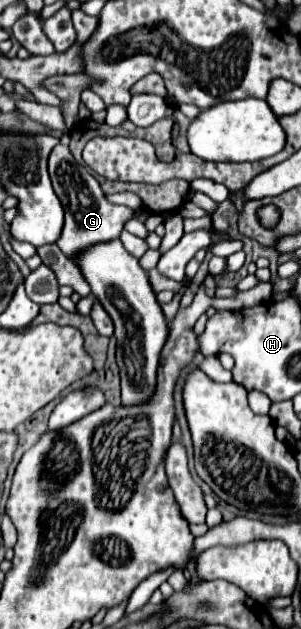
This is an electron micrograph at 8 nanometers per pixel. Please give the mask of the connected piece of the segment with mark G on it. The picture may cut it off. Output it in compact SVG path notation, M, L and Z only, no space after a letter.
M64 144L54 146L54 150L50 154L48 170L50 170L50 180L54 186L54 192L58 194L60 202L64 206L64 228L62 228L62 236L56 240L56 244L68 258L72 258L80 250L88 248L90 244L108 242L108 240L118 238L120 232L124 230L124 224L128 222L128 218L134 218L134 210L130 210L126 206L114 206L106 200L98 180L82 164L78 164L74 160L68 146L64 146Z

